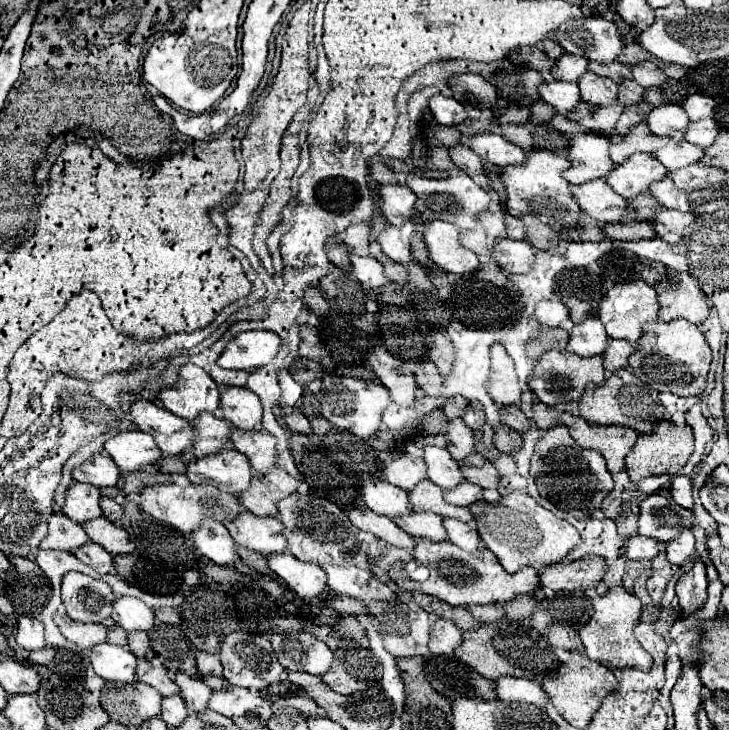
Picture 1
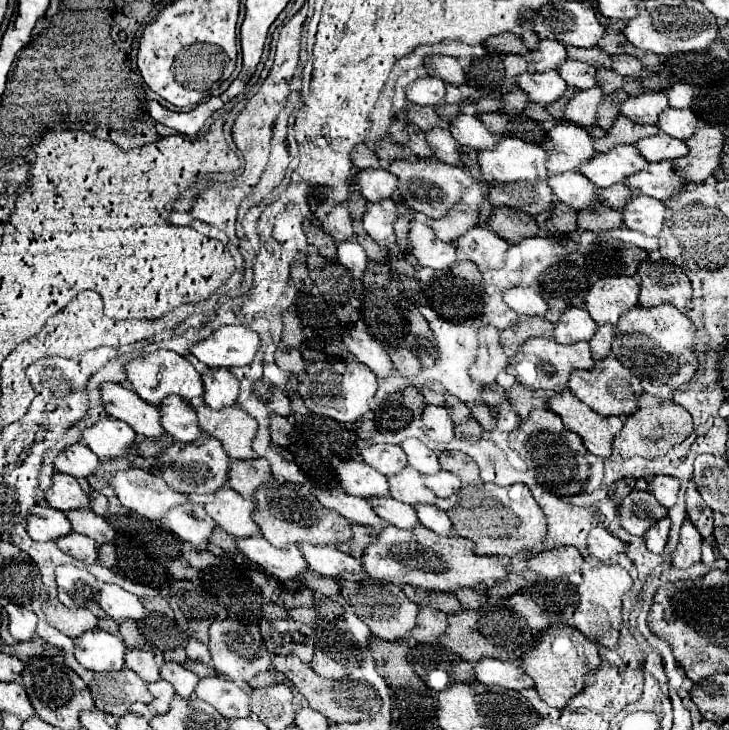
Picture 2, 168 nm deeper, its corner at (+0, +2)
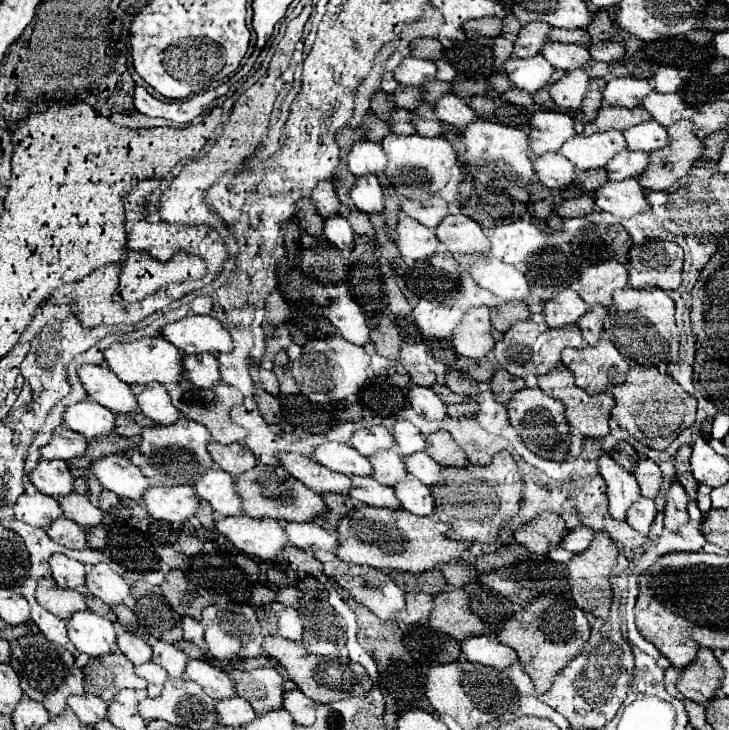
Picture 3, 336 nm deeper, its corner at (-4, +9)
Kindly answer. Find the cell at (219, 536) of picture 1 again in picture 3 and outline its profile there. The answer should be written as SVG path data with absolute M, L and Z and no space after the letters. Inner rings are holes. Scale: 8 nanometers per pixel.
M152 486L142 496L142 508L156 520L172 522L172 518L192 518L200 502L194 488L184 486Z

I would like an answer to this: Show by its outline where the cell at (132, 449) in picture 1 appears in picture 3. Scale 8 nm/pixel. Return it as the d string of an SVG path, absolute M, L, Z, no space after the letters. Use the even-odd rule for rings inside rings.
M90 400L68 406L62 418L70 430L80 432L86 440L92 440L94 436L102 436L106 432L114 432L114 414Z

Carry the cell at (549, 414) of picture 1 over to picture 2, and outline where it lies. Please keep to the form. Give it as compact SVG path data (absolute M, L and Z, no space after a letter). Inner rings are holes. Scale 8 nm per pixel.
M518 383L512 391L508 391L508 401L512 403L514 411L516 411L522 419L526 419L532 409L536 409L536 407L546 407L546 405L548 405L548 397L544 390L535 391L526 389L526 387L522 387L520 383Z

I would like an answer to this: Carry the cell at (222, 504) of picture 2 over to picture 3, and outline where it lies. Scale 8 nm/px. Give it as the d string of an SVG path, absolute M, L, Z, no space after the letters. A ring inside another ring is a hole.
M216 464L208 468L206 474L202 474L198 480L194 480L196 496L200 500L206 500L218 514L222 516L238 516L242 514L242 504L238 500L238 494L234 492L232 476L228 472L222 472Z

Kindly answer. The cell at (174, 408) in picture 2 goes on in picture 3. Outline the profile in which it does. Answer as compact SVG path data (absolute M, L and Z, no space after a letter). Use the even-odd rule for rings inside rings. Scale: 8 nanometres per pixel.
M158 382L134 384L130 386L130 390L136 396L140 412L154 420L156 424L172 424L178 418L180 412L170 404L168 392L162 384Z

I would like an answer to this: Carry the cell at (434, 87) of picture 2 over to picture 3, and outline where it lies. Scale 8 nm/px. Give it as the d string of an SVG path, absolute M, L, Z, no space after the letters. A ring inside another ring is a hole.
M406 56L394 70L394 78L404 86L424 86L436 76L436 64L432 60Z

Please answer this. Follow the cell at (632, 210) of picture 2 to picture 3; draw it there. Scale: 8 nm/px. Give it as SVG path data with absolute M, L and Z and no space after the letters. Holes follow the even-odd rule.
M634 178L620 182L608 180L590 194L600 210L610 212L618 218L632 218L636 214L650 210L646 194L642 192L642 186Z

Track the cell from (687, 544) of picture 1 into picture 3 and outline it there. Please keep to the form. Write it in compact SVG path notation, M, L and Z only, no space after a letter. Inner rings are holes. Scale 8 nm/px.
M642 498L638 502L634 502L628 510L626 510L626 522L638 530L640 534L648 534L648 528L652 526L652 520L656 516L656 504L652 498Z

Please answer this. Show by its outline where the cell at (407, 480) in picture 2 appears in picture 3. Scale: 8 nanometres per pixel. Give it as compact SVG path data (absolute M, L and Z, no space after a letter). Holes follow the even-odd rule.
M384 450L368 456L372 464L372 478L380 484L392 486L396 480L406 478L406 470L402 468L402 458L394 450Z

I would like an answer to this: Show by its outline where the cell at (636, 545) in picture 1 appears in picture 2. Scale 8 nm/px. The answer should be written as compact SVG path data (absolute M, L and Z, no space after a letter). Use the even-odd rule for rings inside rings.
M594 527L588 533L588 549L596 559L608 561L608 559L624 553L628 549L628 543L610 535L610 531L604 527Z

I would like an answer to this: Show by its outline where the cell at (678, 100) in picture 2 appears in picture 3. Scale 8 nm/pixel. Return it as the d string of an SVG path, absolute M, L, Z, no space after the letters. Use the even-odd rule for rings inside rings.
M660 66L652 76L652 88L658 92L676 92L680 86L682 78L672 66Z

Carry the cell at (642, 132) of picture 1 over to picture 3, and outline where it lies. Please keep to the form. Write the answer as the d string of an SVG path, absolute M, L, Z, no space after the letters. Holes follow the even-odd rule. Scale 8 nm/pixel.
M604 104L596 118L588 124L588 130L586 132L604 132L604 130L626 130L634 124L640 124L640 122L648 122L652 120L652 116L642 108L642 106L636 106L636 108L624 108L624 106L608 106Z

